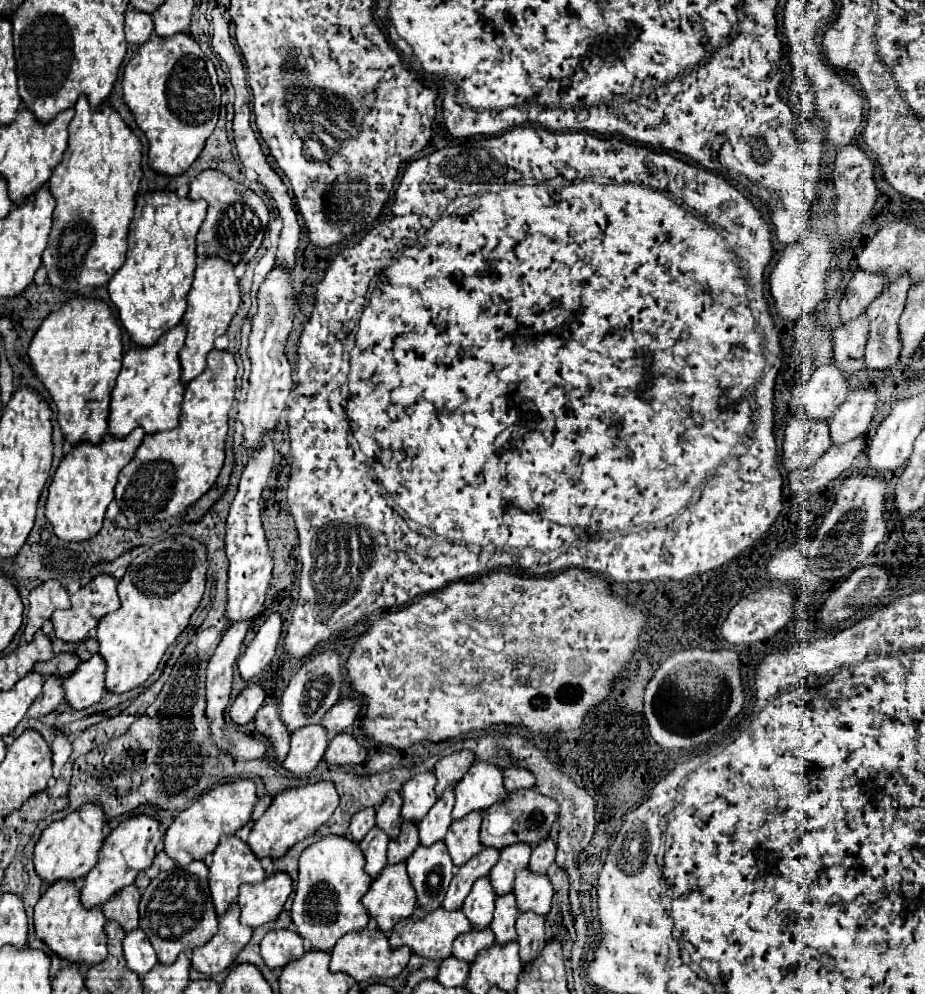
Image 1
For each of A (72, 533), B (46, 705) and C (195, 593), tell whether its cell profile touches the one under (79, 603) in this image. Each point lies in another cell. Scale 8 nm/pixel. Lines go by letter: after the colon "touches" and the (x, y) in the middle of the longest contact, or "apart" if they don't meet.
A: apart
B: apart
C: touches (111, 611)

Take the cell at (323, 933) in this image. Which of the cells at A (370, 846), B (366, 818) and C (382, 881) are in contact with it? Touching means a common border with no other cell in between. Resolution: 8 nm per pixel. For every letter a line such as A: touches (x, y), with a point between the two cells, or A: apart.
A: touches (365, 861)
B: touches (352, 838)
C: touches (362, 898)

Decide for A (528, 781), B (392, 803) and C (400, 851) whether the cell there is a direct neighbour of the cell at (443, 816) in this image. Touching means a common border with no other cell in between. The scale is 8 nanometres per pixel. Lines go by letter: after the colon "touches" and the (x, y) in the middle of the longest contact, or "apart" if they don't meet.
A: apart
B: apart
C: touches (418, 833)

